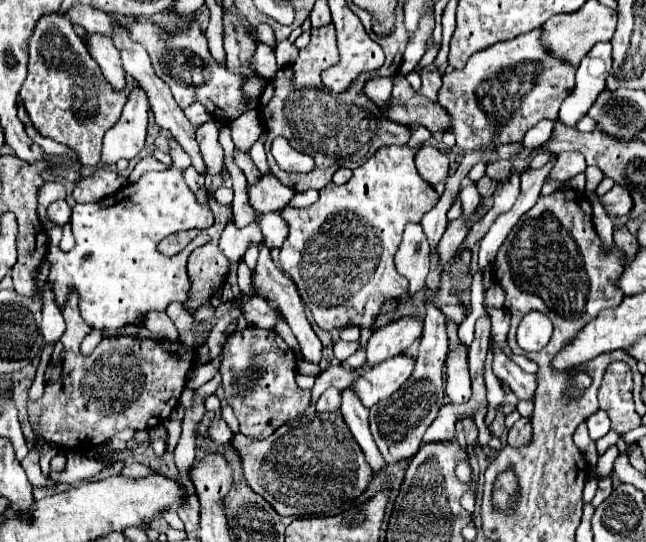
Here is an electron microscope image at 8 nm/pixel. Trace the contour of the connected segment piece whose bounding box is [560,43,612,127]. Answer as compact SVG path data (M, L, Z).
M600 43L590 49L576 71L576 87L560 107L560 121L574 127L588 113L592 101L604 91L604 79L612 69L612 45Z

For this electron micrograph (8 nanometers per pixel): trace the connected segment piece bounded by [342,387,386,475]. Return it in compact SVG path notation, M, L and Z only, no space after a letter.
M350 387L342 391L342 417L348 423L356 443L364 451L364 457L366 457L368 465L372 467L372 473L378 475L386 467L386 461L380 455L380 451L372 439L372 433L368 429L368 409L360 403L360 399L354 395L354 391Z

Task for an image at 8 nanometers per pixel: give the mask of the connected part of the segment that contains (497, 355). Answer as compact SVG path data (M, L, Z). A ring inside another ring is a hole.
M494 347L494 373L496 377L506 383L512 393L518 399L526 399L526 401L534 401L534 393L536 393L536 375L528 375L524 373L502 349Z

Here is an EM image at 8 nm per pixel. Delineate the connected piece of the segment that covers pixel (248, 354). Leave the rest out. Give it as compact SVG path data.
M246 327L244 331L232 333L226 339L226 343L222 347L222 365L220 365L222 387L224 387L226 403L234 409L234 415L240 423L242 435L248 435L252 439L270 437L274 433L274 429L278 429L286 421L294 419L296 415L300 415L308 407L310 391L300 389L296 385L296 381L294 381L296 373L294 371L296 371L296 355L294 355L294 351L288 349L286 341L280 335L276 335L274 331L260 329L260 327Z

